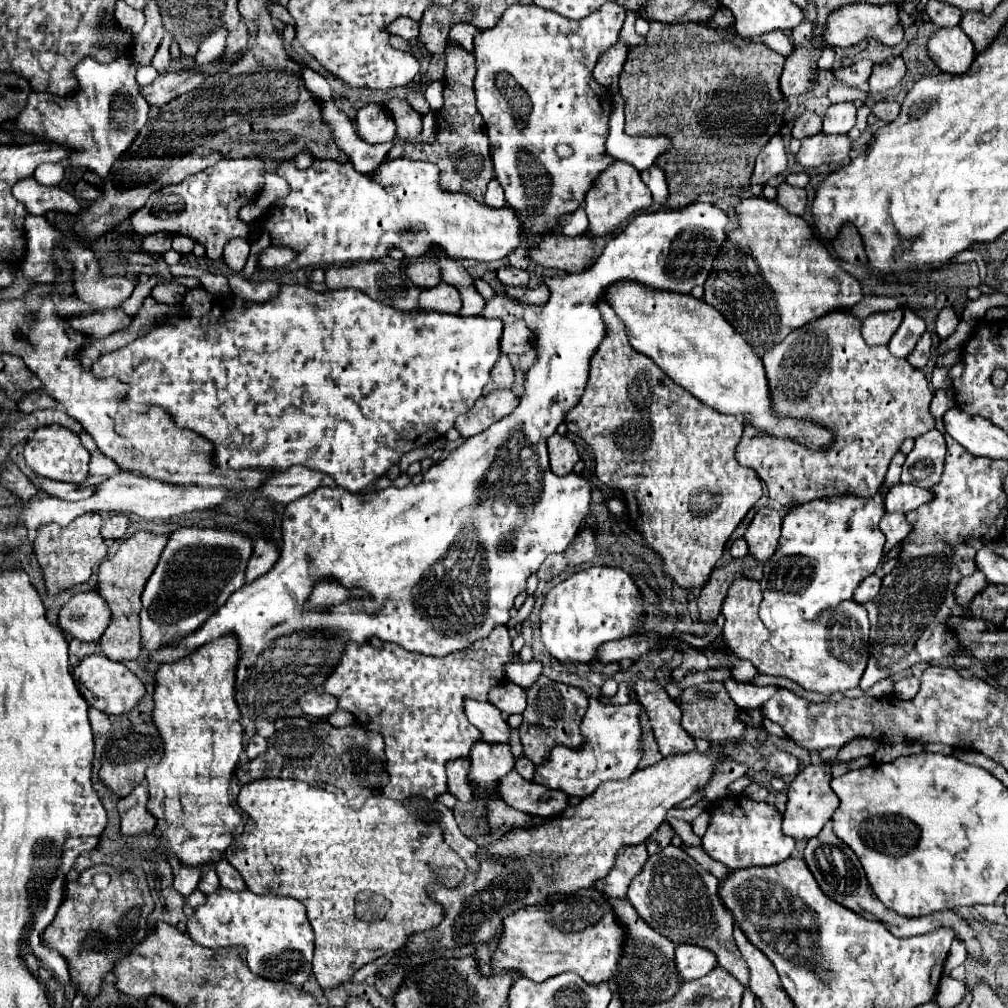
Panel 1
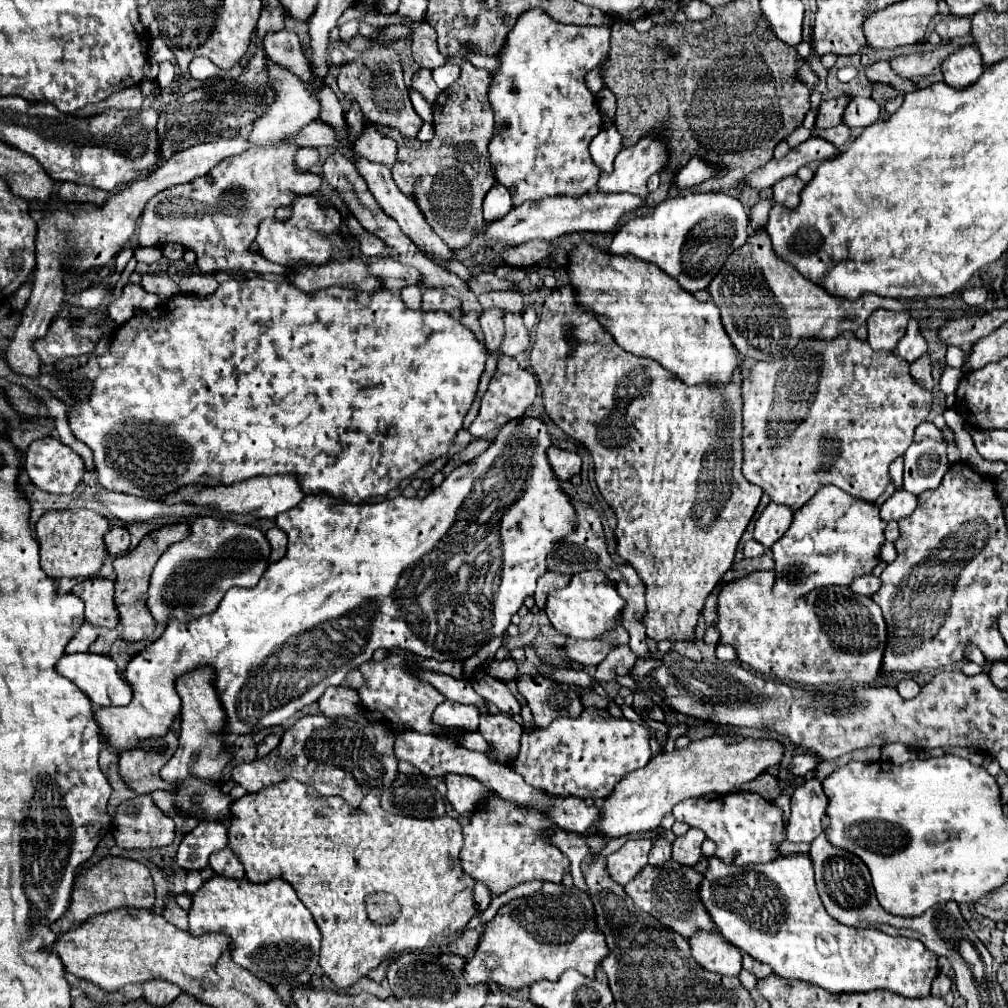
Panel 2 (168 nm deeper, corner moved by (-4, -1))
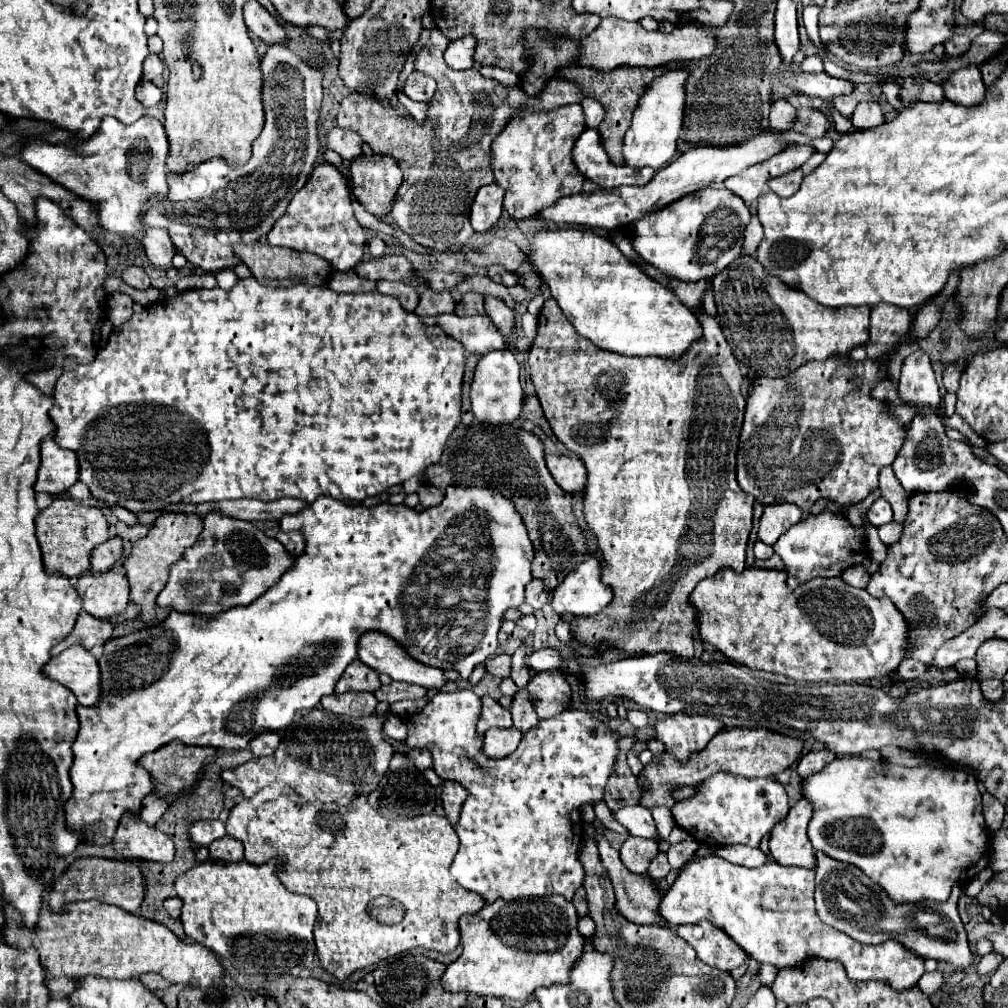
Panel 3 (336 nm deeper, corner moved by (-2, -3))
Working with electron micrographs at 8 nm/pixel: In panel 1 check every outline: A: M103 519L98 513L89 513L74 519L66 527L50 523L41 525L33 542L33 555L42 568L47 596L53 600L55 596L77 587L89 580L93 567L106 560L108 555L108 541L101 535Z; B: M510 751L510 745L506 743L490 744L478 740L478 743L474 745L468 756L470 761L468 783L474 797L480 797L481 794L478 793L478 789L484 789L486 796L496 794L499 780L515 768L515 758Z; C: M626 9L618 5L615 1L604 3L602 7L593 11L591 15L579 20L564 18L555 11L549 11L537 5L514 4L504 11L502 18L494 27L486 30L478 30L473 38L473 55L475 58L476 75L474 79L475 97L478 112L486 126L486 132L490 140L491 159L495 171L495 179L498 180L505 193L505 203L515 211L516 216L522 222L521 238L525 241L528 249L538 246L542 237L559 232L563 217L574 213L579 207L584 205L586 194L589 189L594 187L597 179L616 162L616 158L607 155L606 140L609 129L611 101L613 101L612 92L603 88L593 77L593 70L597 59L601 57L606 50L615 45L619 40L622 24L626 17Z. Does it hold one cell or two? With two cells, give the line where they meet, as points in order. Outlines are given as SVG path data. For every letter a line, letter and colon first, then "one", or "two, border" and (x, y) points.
A: one
B: one
C: one

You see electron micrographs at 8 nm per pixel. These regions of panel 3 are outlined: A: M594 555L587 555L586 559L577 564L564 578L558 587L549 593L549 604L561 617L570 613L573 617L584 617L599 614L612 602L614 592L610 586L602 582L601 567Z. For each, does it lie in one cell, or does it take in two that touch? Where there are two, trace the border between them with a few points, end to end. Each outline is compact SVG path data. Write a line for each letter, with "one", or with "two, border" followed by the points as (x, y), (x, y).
A: one

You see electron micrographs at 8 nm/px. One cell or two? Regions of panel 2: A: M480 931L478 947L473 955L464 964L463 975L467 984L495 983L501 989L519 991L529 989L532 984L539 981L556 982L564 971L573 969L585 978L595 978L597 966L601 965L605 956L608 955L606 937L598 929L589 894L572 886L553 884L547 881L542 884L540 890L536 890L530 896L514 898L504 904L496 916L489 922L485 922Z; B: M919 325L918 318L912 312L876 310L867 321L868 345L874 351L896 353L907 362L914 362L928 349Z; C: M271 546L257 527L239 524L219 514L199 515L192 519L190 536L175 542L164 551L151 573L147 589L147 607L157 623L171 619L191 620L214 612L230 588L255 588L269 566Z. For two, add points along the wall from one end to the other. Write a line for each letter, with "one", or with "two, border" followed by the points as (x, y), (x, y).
A: one
B: two, border (912, 314), (906, 324), (904, 334), (897, 342), (896, 352)
C: one

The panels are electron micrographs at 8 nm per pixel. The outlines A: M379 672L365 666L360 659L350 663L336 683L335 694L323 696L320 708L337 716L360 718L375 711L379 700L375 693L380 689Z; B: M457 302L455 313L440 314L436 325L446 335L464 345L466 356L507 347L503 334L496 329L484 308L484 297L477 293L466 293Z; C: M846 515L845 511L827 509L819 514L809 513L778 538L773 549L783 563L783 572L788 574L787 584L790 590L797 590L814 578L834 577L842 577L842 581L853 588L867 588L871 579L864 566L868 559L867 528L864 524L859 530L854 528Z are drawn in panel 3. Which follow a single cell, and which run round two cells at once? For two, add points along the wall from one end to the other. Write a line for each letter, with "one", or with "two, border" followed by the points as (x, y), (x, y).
A: two, border (335, 693), (349, 690), (365, 690), (374, 693)
B: two, border (455, 313), (459, 315), (486, 315)
C: two, border (863, 565), (852, 565), (842, 576)

